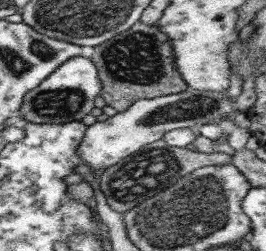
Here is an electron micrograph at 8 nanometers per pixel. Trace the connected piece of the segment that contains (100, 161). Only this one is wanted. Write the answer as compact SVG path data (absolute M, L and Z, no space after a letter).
M189 88L182 93L142 98L107 120L88 126L84 139L77 147L77 154L85 161L86 167L99 173L131 153L136 153L141 146L163 139L167 131L234 119L238 112L235 100L225 91L198 91Z

